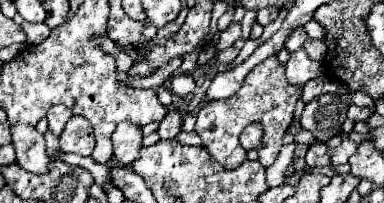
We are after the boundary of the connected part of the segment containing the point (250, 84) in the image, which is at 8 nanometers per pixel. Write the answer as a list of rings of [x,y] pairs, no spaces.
[[[269,57],[267,61],[259,63],[249,71],[243,87],[235,95],[219,101],[207,101],[201,107],[195,123],[195,133],[201,137],[201,145],[209,151],[211,159],[215,159],[225,169],[237,169],[247,159],[245,149],[239,145],[239,133],[249,123],[261,121],[265,133],[259,145],[259,163],[263,167],[269,167],[275,163],[283,147],[281,139],[293,121],[293,109],[299,97],[301,97],[301,89],[295,89],[293,85],[287,83],[285,67],[279,63],[277,57]]]

